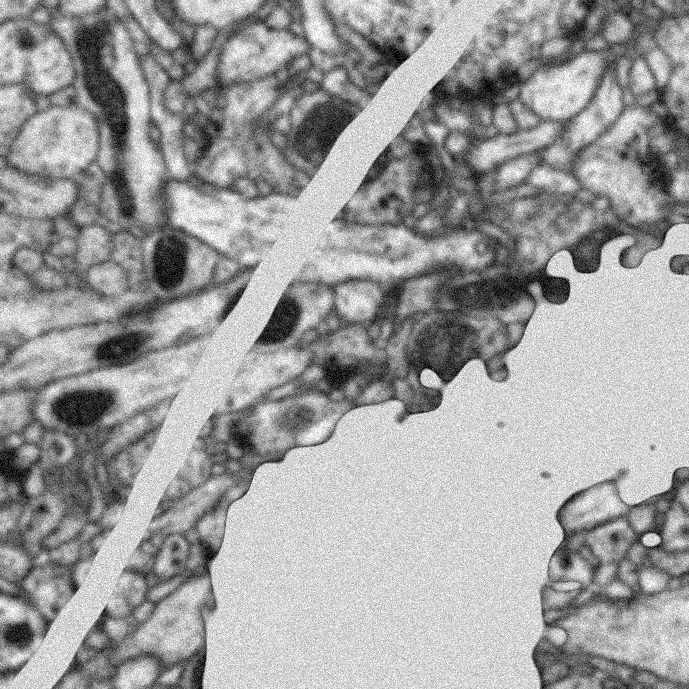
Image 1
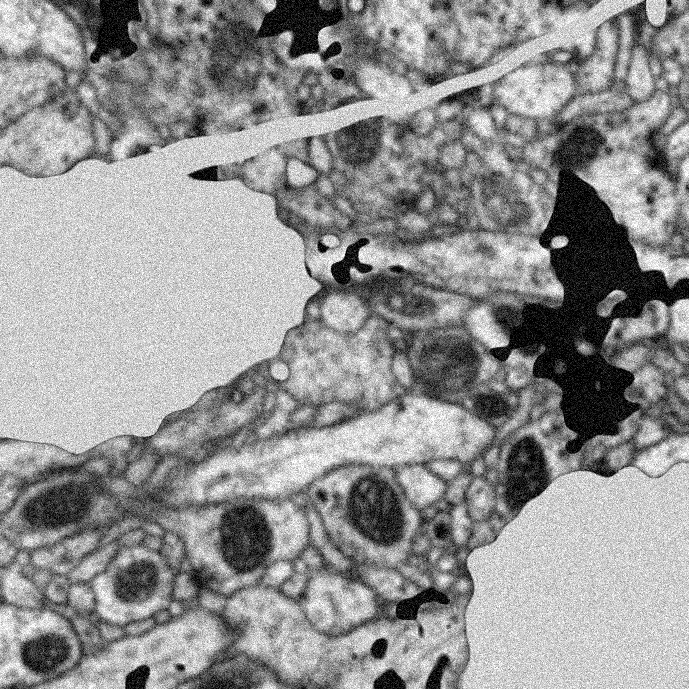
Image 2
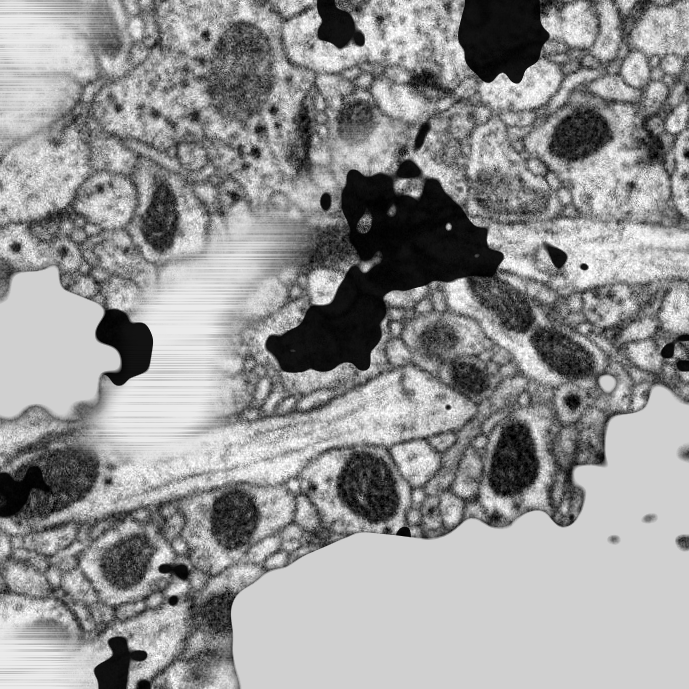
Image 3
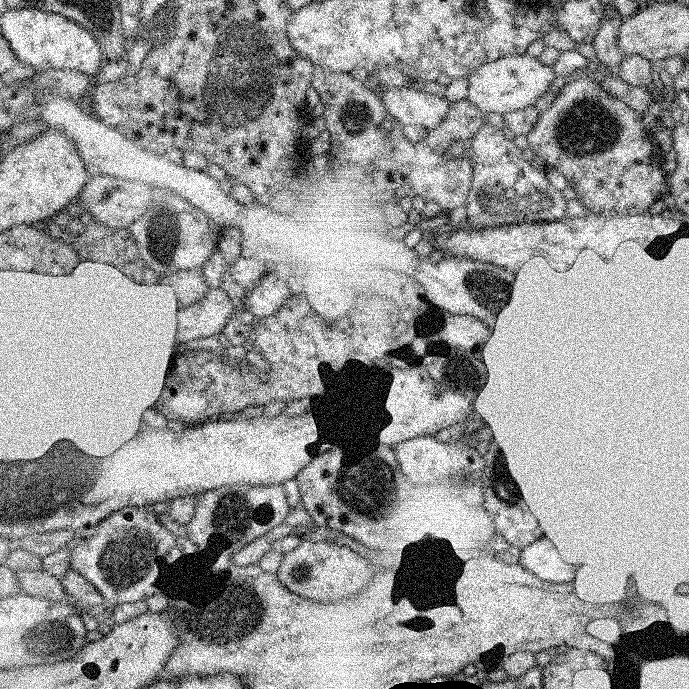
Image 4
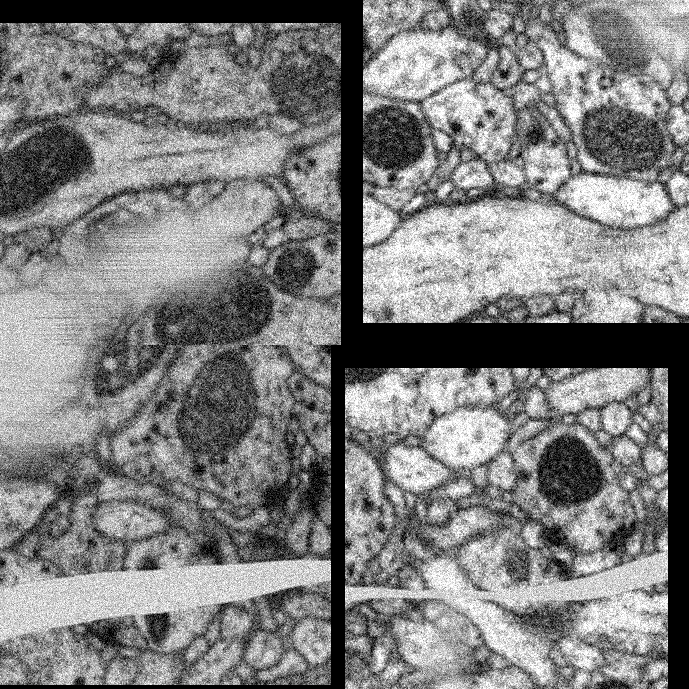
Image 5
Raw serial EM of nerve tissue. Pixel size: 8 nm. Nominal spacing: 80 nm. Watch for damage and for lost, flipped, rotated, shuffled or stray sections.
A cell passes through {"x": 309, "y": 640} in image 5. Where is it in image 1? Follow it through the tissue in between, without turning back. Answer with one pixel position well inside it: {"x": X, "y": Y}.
{"x": 358, "y": 301}

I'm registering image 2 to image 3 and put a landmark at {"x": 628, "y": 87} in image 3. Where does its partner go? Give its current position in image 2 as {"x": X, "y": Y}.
{"x": 632, "y": 96}

